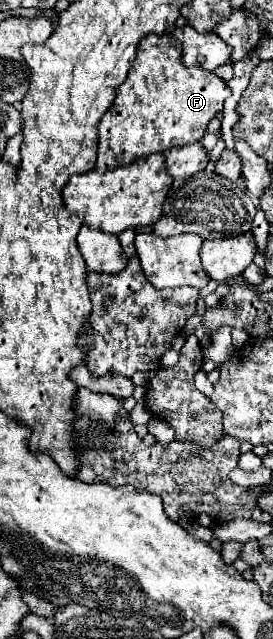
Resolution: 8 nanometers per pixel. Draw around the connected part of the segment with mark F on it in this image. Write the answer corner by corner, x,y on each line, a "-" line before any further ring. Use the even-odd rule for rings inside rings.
150,33
140,41
128,77
116,89
114,105
98,123
98,173
130,165
144,155
164,153
170,147
196,143
204,137
208,123
222,109
230,89
212,71
184,67
180,55
180,43
170,33

